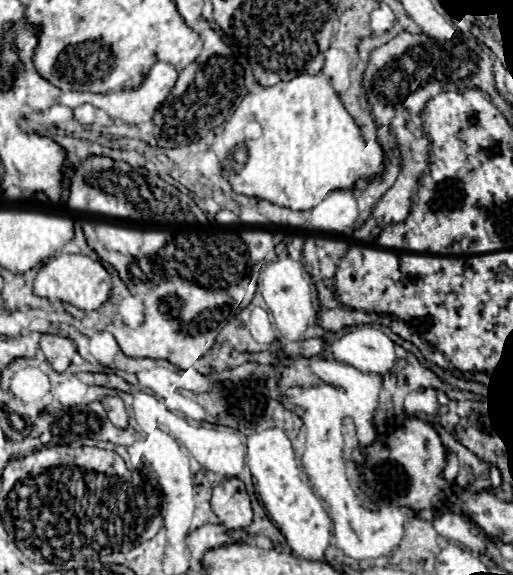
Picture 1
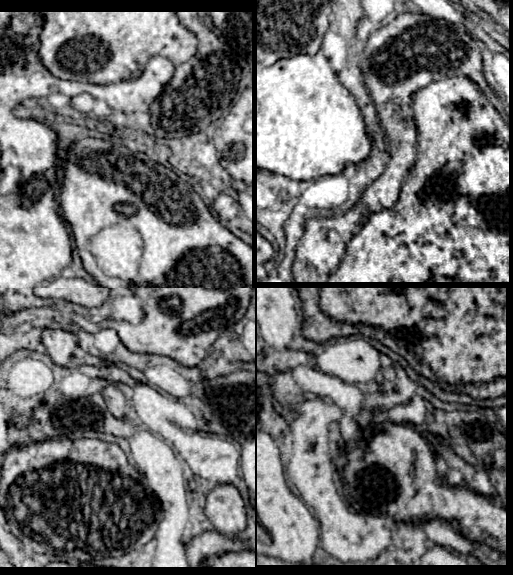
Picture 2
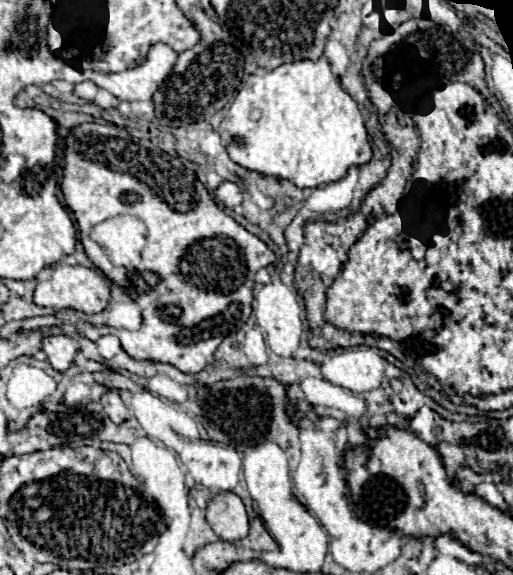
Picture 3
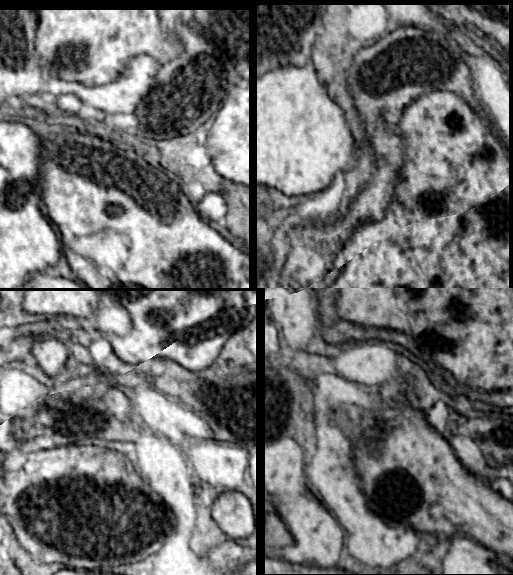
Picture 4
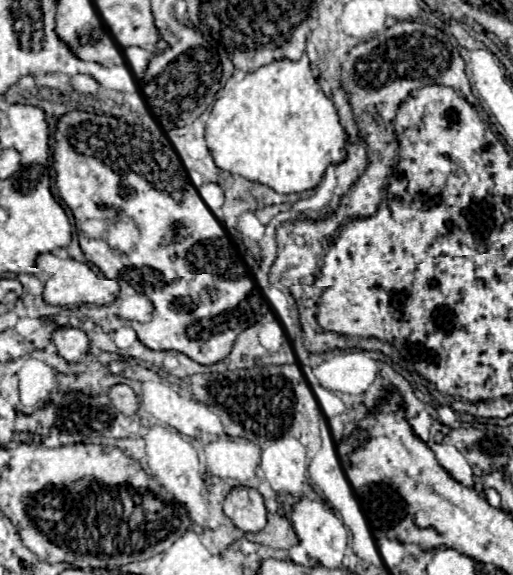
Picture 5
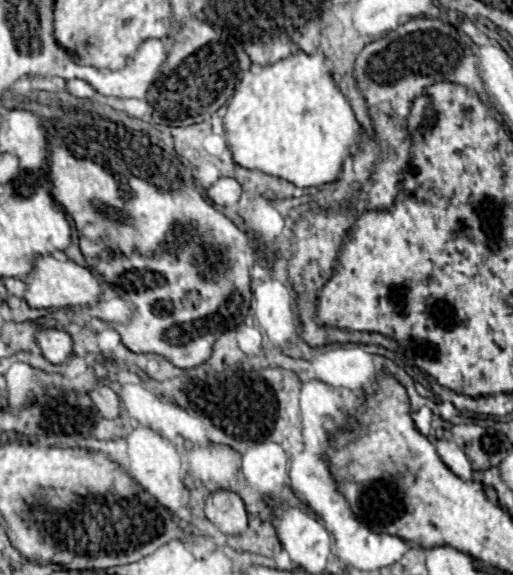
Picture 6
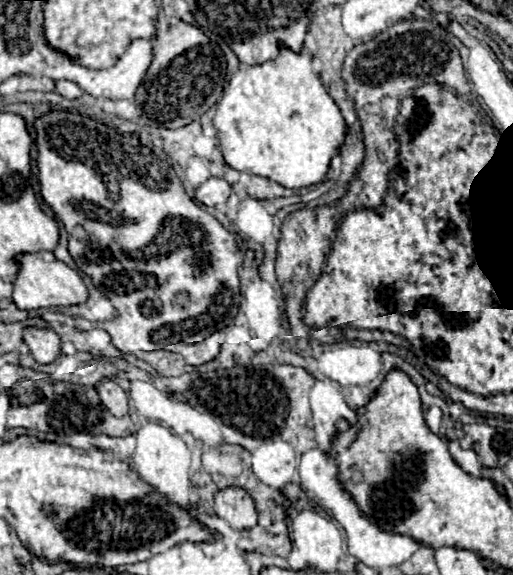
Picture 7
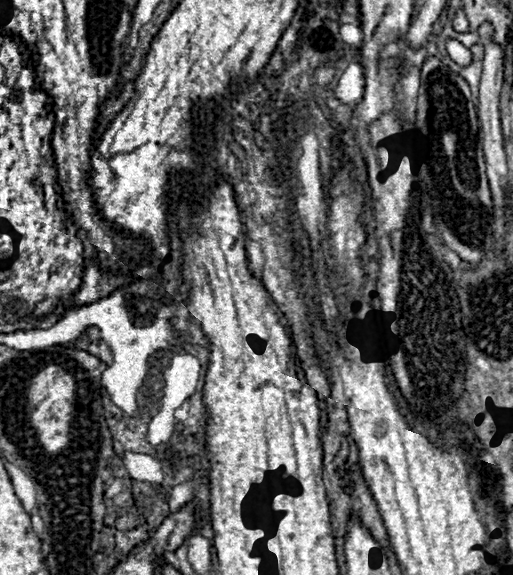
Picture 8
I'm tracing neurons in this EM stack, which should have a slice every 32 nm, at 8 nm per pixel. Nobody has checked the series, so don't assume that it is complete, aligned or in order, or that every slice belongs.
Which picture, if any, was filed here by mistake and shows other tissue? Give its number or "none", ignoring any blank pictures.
8

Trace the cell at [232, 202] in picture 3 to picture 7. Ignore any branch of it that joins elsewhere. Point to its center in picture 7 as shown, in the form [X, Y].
[216, 191]

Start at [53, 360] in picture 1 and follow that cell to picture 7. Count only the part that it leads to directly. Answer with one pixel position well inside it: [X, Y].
[46, 346]

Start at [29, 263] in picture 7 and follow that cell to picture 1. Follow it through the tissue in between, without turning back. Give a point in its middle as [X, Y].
[86, 284]

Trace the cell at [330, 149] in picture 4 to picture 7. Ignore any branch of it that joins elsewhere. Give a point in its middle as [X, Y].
[276, 119]

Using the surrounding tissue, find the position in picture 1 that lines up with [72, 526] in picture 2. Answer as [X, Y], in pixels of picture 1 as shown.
[69, 535]

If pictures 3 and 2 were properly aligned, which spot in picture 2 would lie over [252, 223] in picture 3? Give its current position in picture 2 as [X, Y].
[247, 234]

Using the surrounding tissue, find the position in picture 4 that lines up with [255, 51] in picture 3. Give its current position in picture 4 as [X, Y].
[240, 64]

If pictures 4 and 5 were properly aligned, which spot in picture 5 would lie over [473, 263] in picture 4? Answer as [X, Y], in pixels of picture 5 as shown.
[474, 265]

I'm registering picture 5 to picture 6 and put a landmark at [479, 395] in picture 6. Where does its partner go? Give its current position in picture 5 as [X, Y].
[478, 400]

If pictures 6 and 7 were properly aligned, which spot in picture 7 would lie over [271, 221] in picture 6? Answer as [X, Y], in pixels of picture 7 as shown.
[261, 222]

